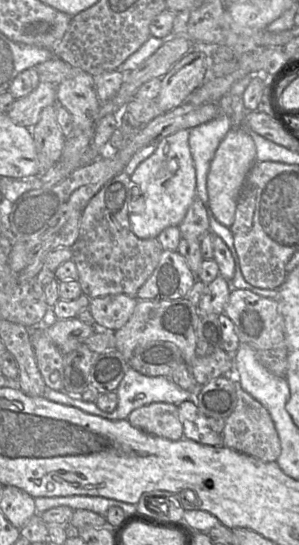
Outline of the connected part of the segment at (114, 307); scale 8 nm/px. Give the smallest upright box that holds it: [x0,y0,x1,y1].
[88,294,138,331]

